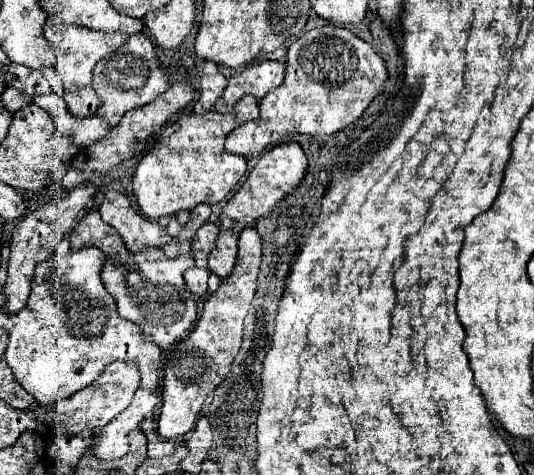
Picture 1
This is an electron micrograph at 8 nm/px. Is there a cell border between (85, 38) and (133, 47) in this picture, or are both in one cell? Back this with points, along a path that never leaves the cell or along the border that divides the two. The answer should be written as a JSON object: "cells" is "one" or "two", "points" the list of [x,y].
{"cells":"two","points":[[93,87],[93,71],[97,63],[102,61],[107,55],[115,52],[126,42],[127,37]]}

